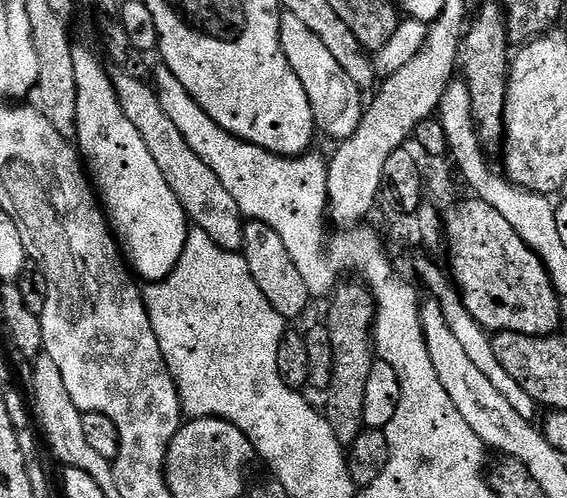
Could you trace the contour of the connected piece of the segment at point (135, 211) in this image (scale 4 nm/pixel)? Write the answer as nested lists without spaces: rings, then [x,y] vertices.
[[[80,46],[73,47],[72,50],[74,82],[78,90],[78,122],[74,140],[93,189],[107,215],[112,235],[116,237],[129,269],[141,281],[159,282],[165,280],[178,266],[182,250],[186,246],[190,221],[178,198],[174,198],[174,190],[170,190],[166,178],[162,178],[162,170],[158,170],[146,142],[142,142],[142,134],[138,134],[138,130],[134,130],[134,122],[126,118],[112,85],[109,69],[104,69],[104,64],[100,61],[101,53],[97,52]]]

